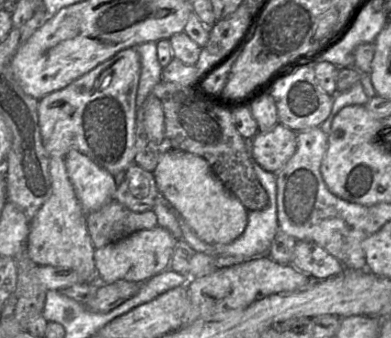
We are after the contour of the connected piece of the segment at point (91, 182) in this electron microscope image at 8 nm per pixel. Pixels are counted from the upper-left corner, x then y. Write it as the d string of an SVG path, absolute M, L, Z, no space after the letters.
M77 150L65 156L66 171L85 214L100 209L113 199L117 188L113 175Z

